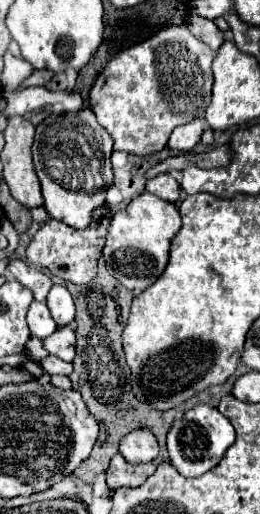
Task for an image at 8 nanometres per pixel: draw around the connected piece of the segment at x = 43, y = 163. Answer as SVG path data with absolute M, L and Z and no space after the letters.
M85 108L81 112L51 114L35 132L33 162L41 180L45 210L51 218L65 222L71 228L83 230L91 222L91 212L105 204L107 188L113 184L111 170L111 136L97 124L95 114Z

